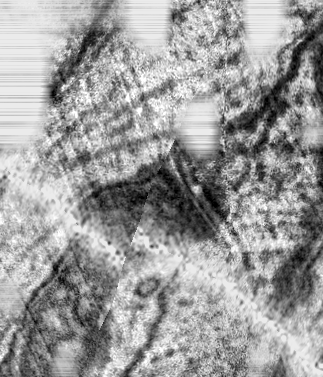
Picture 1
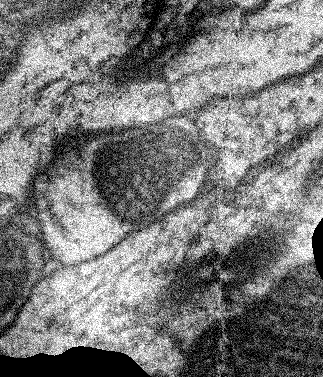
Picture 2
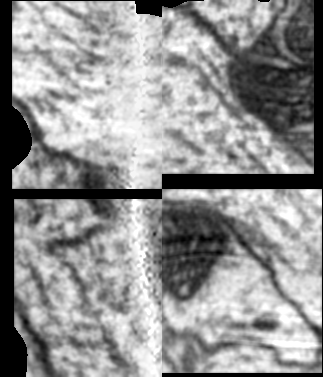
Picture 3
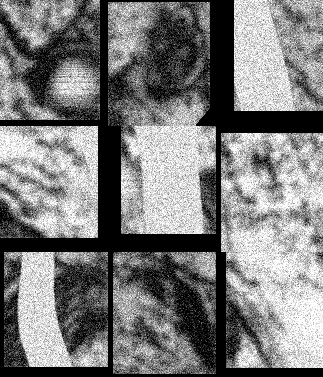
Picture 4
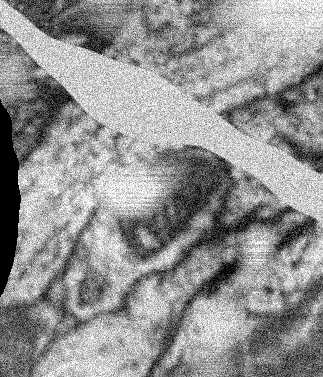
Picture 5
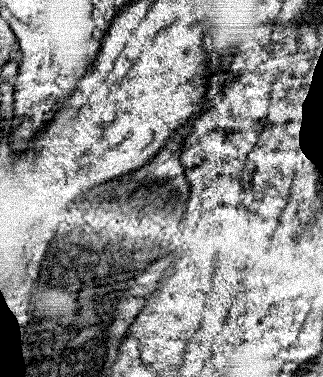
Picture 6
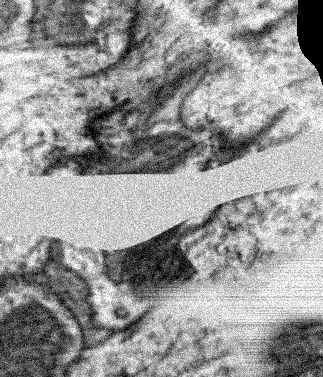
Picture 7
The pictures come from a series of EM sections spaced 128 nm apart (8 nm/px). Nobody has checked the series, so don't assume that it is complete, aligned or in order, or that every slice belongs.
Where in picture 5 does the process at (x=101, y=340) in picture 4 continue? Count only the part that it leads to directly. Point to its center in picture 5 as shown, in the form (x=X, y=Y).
(x=119, y=241)

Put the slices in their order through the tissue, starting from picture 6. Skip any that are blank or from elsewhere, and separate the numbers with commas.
6, 1, 4, 3, 5, 2, 7

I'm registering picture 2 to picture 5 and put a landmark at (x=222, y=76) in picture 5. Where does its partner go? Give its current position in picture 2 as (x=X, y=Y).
(x=193, y=71)

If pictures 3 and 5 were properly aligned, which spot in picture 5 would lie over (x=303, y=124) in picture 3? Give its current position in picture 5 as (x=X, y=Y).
(x=40, y=110)

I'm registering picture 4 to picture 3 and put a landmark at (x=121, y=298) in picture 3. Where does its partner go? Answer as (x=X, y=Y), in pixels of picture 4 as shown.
(x=163, y=353)

